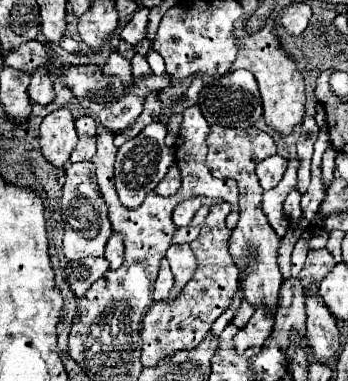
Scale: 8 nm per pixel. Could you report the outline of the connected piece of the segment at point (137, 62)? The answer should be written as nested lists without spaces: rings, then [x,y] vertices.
[[[134,55],[134,57],[132,57],[132,75],[136,77],[136,81],[138,81],[140,77],[152,75],[152,69],[150,69],[146,57],[142,57],[142,55]]]

